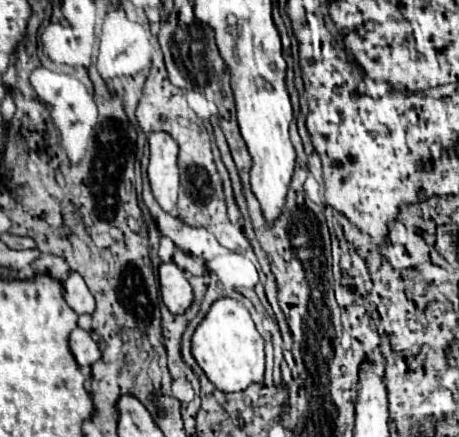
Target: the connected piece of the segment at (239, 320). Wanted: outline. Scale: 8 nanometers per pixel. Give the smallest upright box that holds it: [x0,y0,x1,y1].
[191,298,265,392]

